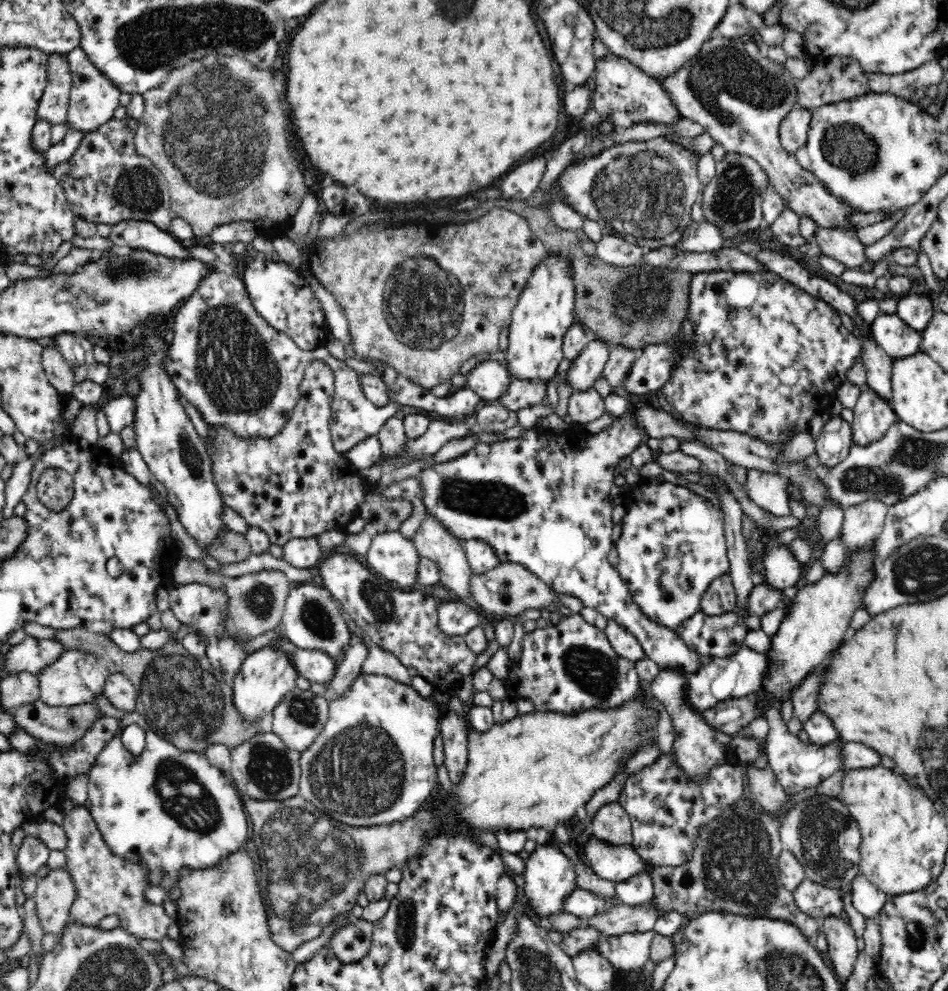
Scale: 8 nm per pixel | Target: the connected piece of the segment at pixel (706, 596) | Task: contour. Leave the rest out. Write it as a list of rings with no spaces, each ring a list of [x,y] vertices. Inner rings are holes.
[[[722,574],[715,578],[702,595],[700,611],[707,615],[720,616],[728,612],[735,612],[737,608],[737,594],[729,574]]]

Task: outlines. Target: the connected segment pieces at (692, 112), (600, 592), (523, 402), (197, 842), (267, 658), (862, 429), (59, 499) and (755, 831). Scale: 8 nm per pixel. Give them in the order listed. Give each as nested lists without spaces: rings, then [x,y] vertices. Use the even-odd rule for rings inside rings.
[[[714,33],[702,45],[701,52],[679,69],[660,80],[660,85],[666,89],[668,97],[672,99],[674,107],[678,109],[680,118],[697,122],[705,128],[715,142],[722,144],[728,153],[744,154],[752,157],[766,172],[768,182],[778,192],[779,197],[787,202],[787,208],[798,214],[799,217],[810,216],[816,225],[823,228],[848,229],[846,215],[854,212],[854,207],[846,206],[825,190],[822,182],[815,178],[812,172],[803,170],[793,153],[781,146],[778,130],[781,121],[792,109],[797,108],[797,79],[790,74],[787,68],[780,68],[768,58],[764,58],[754,42],[736,42],[732,38],[723,37]]]
[[[636,407],[615,418],[612,424],[601,432],[593,435],[586,433],[585,436],[574,440],[574,442],[570,441],[570,429],[558,434],[551,433],[549,430],[541,432],[536,428],[524,429],[518,438],[503,440],[491,445],[477,443],[477,446],[474,446],[472,450],[466,452],[460,458],[456,458],[456,460],[450,460],[444,464],[437,464],[421,470],[419,480],[421,480],[423,486],[423,504],[426,505],[427,512],[451,532],[451,536],[458,538],[460,541],[468,541],[470,538],[478,538],[480,541],[486,541],[495,550],[499,562],[503,564],[524,565],[536,577],[548,584],[554,592],[577,596],[582,600],[584,607],[595,608],[598,612],[606,616],[608,620],[612,620],[625,629],[628,629],[639,640],[642,649],[646,652],[647,658],[650,658],[658,666],[662,666],[662,669],[673,669],[675,672],[682,672],[689,675],[702,668],[700,666],[700,654],[693,651],[693,648],[686,646],[686,643],[673,630],[668,629],[667,626],[656,624],[650,617],[647,617],[642,612],[642,609],[631,600],[630,591],[627,589],[626,583],[621,579],[621,575],[617,569],[614,569],[608,563],[608,554],[610,554],[610,550],[614,547],[612,530],[614,530],[614,524],[618,518],[618,513],[612,506],[610,500],[610,490],[612,490],[615,476],[608,474],[608,472],[612,472],[612,468],[618,464],[618,460],[628,457],[632,454],[634,448],[638,448],[642,442],[647,443],[649,440],[649,435],[646,434],[644,428],[640,426],[640,423],[636,422]]]
[[[513,380],[510,383],[509,389],[502,394],[498,401],[482,400],[481,406],[498,404],[506,407],[511,411],[518,411],[521,408],[528,408],[529,406],[538,404],[547,398],[546,383],[540,381],[520,381]]]
[[[136,710],[122,718],[121,729],[98,754],[87,779],[88,801],[83,805],[89,809],[97,823],[106,847],[110,849],[110,853],[138,863],[150,880],[150,886],[162,887],[166,899],[169,898],[169,890],[175,885],[182,869],[214,867],[227,855],[239,851],[248,840],[244,799],[227,773],[212,766],[205,753],[184,751],[169,739],[156,735],[148,729],[146,720]],[[132,724],[142,728],[146,734],[146,746],[136,755],[123,747],[121,739],[123,729]]]
[[[273,643],[247,655],[246,662],[231,682],[234,688],[235,708],[238,709],[240,717],[248,724],[253,724],[254,721],[261,721],[266,714],[272,714],[284,696],[296,690],[298,678],[298,669],[292,657]]]
[[[867,382],[860,388],[861,393],[853,409],[854,420],[851,427],[853,442],[866,446],[884,437],[886,430],[898,420],[898,416],[891,403],[872,392]]]
[[[44,471],[39,477],[50,480],[50,482],[37,482],[37,496],[40,502],[54,512],[64,510],[74,494],[74,481],[70,480],[72,475],[66,474],[65,471]]]
[[[747,786],[743,796],[735,804],[726,806],[720,816],[698,828],[696,842],[692,846],[690,860],[680,866],[656,865],[650,872],[654,896],[648,904],[628,906],[618,900],[611,910],[594,915],[585,923],[600,931],[602,938],[625,933],[649,932],[655,922],[670,911],[683,914],[687,919],[709,912],[728,911],[747,917],[778,918],[798,926],[810,940],[819,935],[821,926],[814,917],[799,909],[791,890],[779,879],[778,856],[784,849],[779,828],[782,816],[790,808],[804,800],[818,795],[816,787],[787,796],[787,802],[780,806],[780,812],[766,812],[760,803],[752,798]]]

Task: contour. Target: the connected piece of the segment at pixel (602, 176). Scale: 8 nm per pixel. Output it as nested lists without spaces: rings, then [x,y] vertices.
[[[668,136],[628,140],[568,165],[548,193],[552,194],[552,204],[560,202],[598,223],[603,235],[622,238],[649,251],[674,247],[693,222],[691,207],[703,186],[697,168],[699,156]]]

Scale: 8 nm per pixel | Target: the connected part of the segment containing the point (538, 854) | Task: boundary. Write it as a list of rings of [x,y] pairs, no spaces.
[[[536,844],[534,850],[525,859],[524,888],[526,898],[540,916],[552,916],[564,910],[564,902],[578,886],[574,863],[553,844]]]

